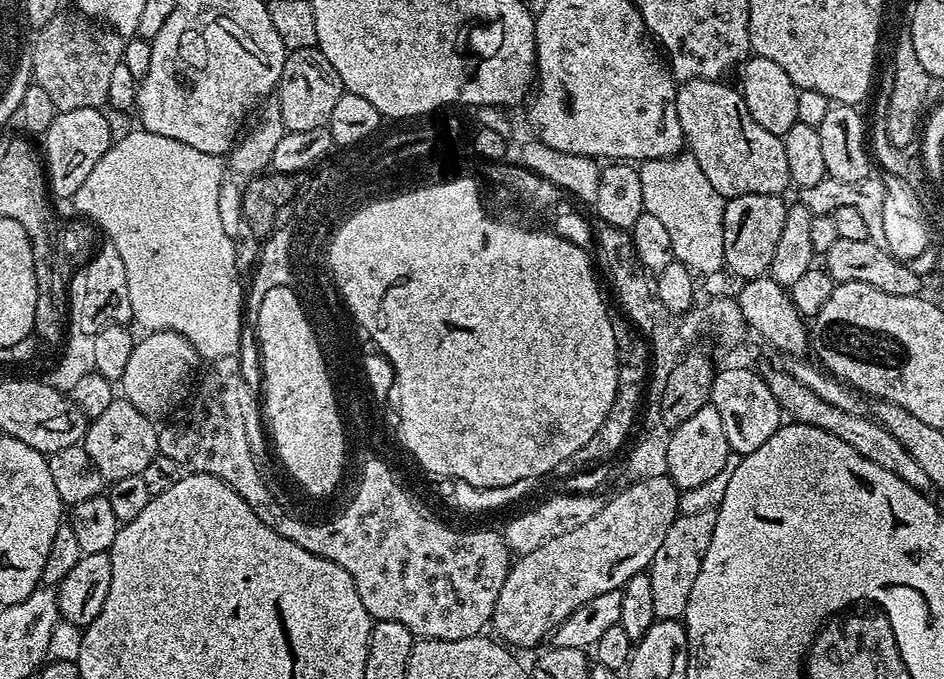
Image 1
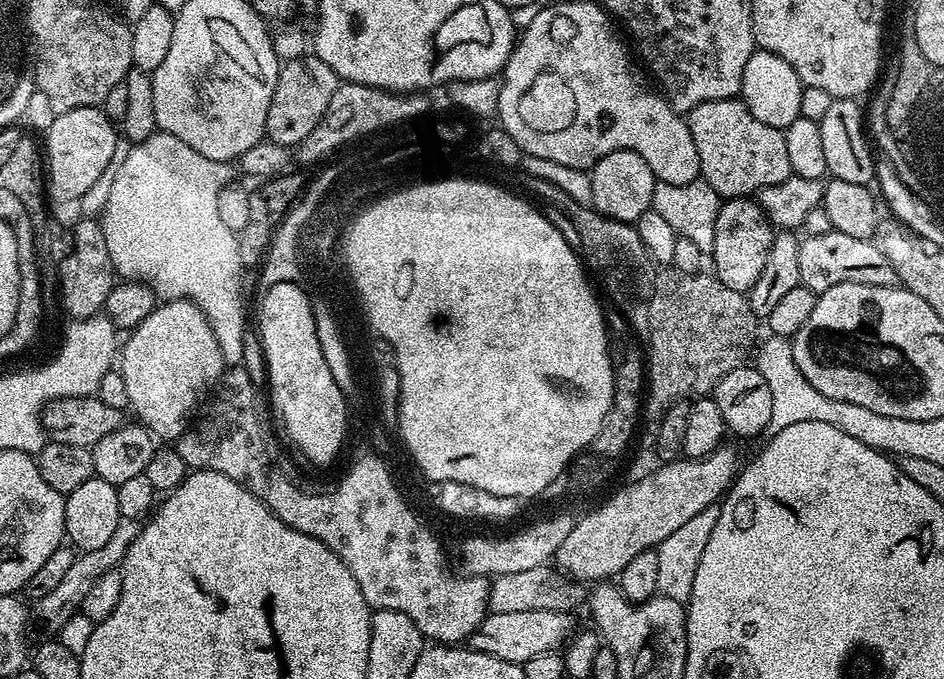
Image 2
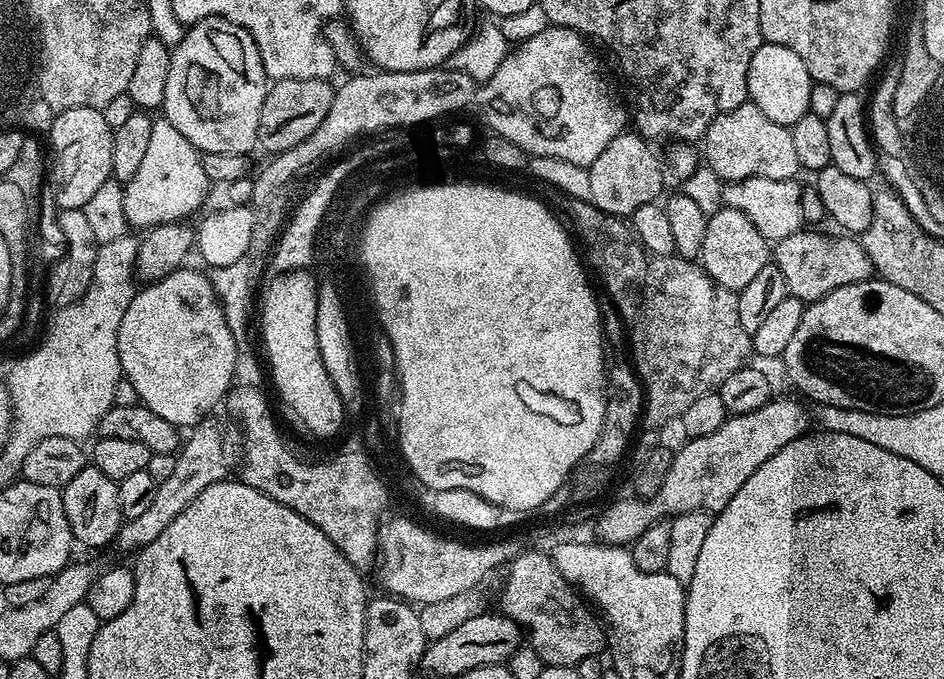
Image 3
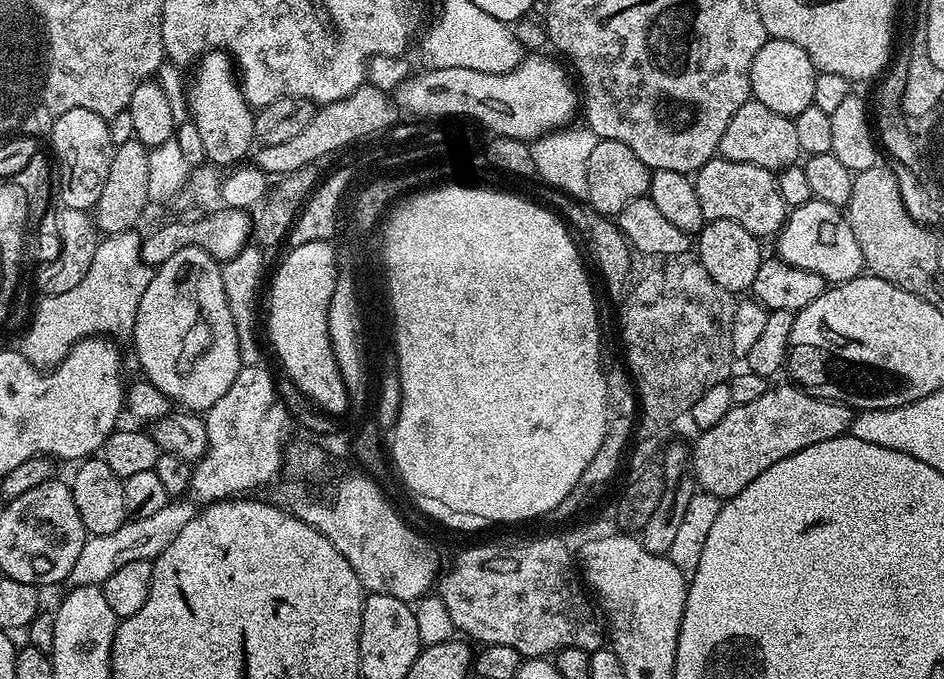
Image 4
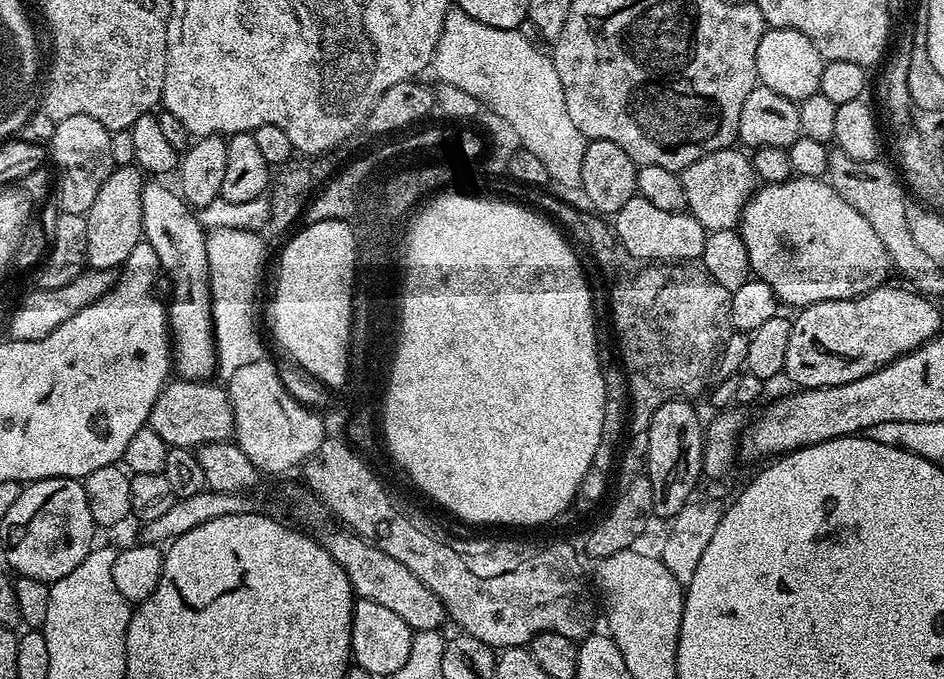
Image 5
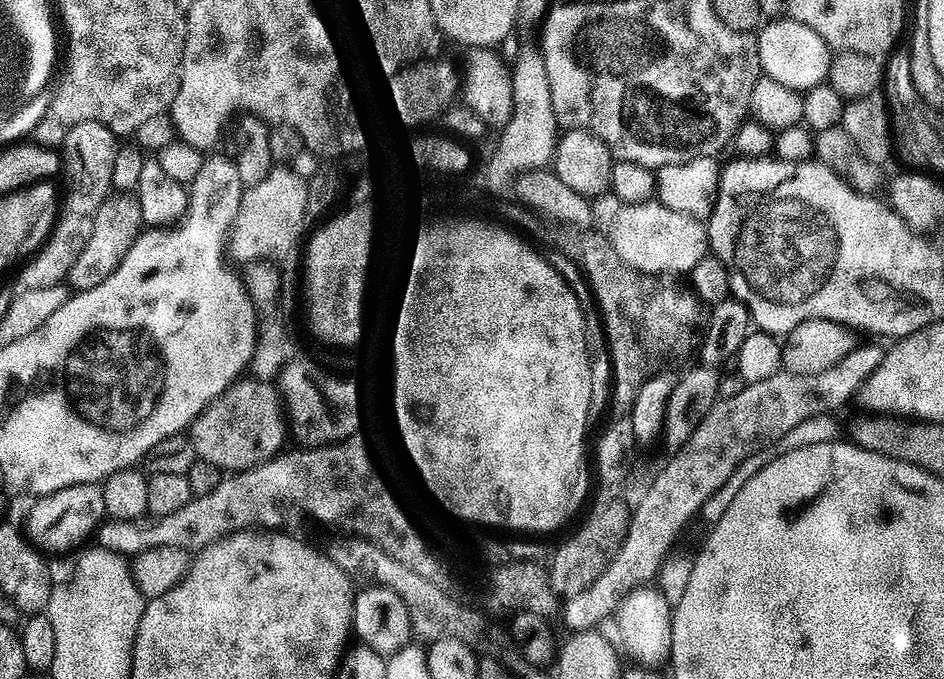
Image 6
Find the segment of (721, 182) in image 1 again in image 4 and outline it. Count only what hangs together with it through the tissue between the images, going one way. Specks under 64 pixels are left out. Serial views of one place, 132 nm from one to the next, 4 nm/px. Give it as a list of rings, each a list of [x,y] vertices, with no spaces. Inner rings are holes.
[[[750,98],[738,106],[738,114],[730,118],[730,123],[722,133],[719,155],[730,162],[750,162],[750,166],[762,166],[777,173],[781,168],[797,163],[802,156],[794,130],[794,119],[778,114],[770,110],[770,106],[762,106],[762,102]]]

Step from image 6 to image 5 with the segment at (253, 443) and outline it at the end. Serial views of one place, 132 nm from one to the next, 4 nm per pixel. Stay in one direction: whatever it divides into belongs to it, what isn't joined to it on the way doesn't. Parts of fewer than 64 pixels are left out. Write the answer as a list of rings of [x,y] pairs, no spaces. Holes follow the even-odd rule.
[[[173,379],[158,394],[158,402],[154,402],[154,410],[150,410],[147,427],[162,438],[169,448],[186,448],[195,450],[201,444],[214,441],[227,441],[235,431],[232,404],[227,391],[203,380]]]

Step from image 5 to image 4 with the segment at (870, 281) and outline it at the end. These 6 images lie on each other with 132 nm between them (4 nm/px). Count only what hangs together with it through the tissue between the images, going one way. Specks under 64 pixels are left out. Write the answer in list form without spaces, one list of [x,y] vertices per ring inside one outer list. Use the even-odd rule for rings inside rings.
[[[813,198],[802,206],[791,209],[774,243],[775,255],[779,259],[790,266],[810,270],[826,282],[852,280],[865,271],[862,250],[858,250],[858,242],[854,242],[854,230],[850,230],[847,215],[830,202]]]

